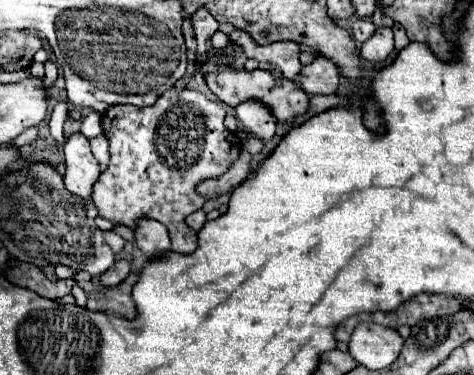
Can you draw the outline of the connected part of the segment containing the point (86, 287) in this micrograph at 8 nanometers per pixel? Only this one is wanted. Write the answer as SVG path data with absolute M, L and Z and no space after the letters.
M78 272L74 280L88 296L88 306L86 306L88 310L108 312L108 314L116 314L116 316L124 316L124 318L136 318L136 306L132 300L132 286L138 280L138 274L130 274L116 288L102 286L100 280L90 276L88 272Z

